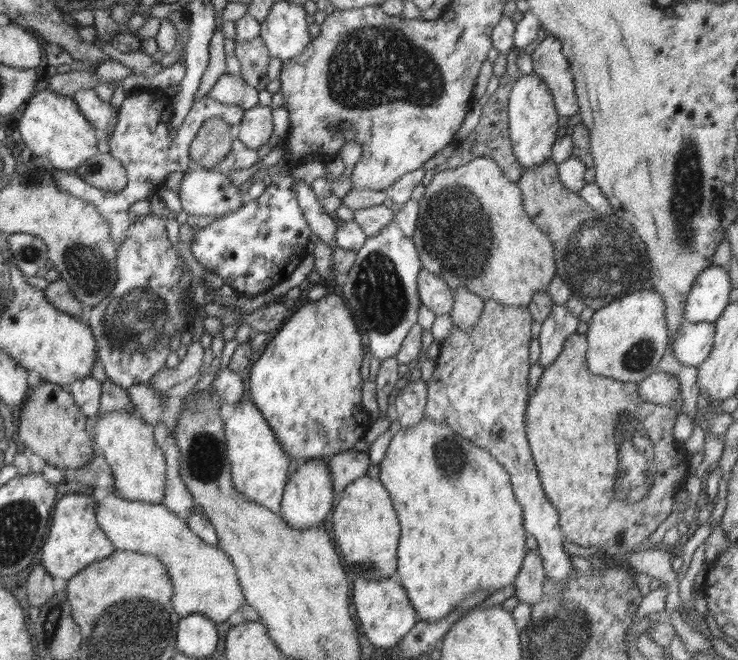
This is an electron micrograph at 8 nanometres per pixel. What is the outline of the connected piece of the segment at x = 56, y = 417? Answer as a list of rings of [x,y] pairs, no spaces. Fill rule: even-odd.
[[[43,383],[30,388],[25,396],[24,406],[21,406],[20,420],[18,424],[18,440],[30,448],[32,452],[43,458],[47,464],[54,465],[60,470],[67,470],[73,473],[78,468],[82,468],[97,451],[95,444],[92,444],[86,432],[87,417],[78,409],[72,395],[65,387],[54,383]]]

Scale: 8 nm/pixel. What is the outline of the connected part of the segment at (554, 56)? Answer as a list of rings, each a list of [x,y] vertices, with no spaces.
[[[548,35],[530,54],[534,73],[540,77],[552,93],[559,116],[574,116],[579,112],[575,84],[570,64],[562,52],[561,42]]]

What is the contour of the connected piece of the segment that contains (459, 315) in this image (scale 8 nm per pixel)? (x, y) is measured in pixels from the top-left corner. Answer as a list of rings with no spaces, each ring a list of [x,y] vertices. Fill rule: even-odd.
[[[464,287],[454,289],[452,297],[454,304],[450,318],[453,324],[465,331],[471,329],[484,310],[485,300]]]

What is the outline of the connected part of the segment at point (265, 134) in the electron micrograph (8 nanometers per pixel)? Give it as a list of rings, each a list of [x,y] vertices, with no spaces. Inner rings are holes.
[[[258,104],[244,111],[237,137],[246,148],[256,151],[268,143],[272,131],[271,107]]]

